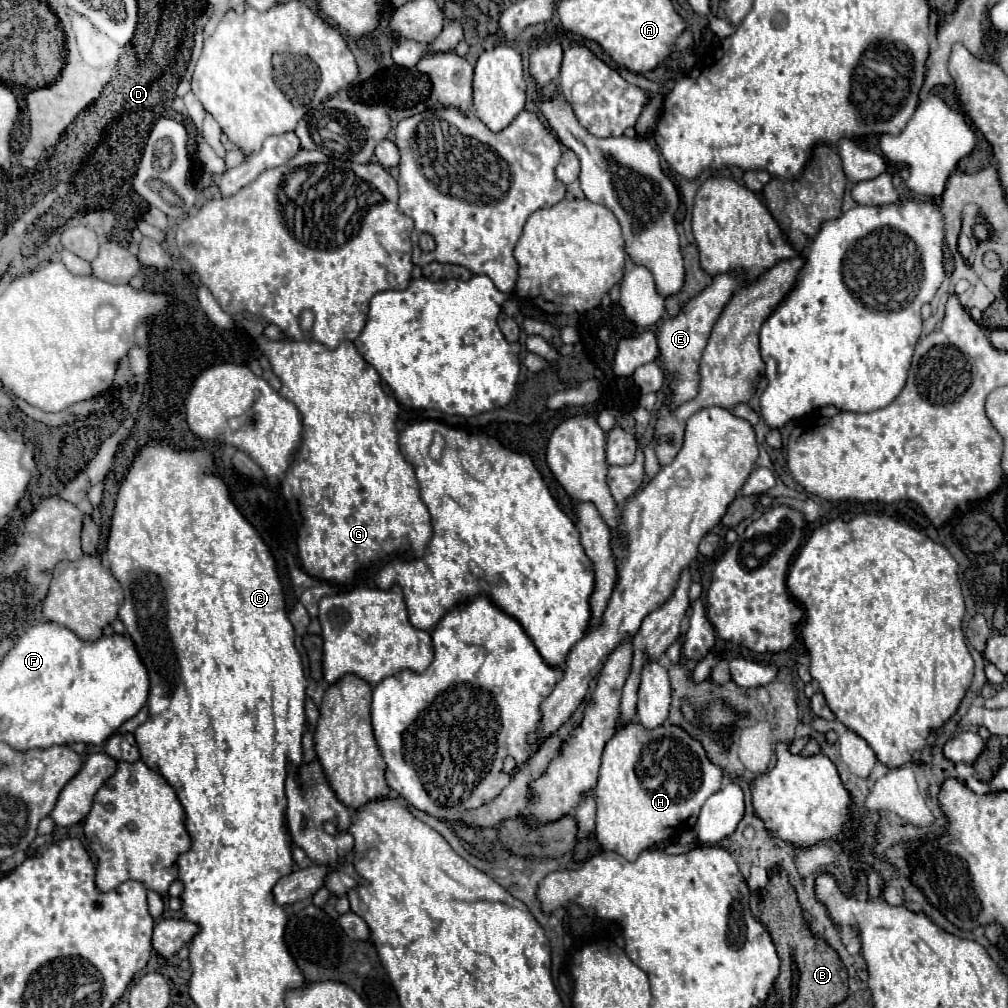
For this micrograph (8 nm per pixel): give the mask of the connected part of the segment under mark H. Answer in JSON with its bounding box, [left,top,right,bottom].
[594,723,722,861]

